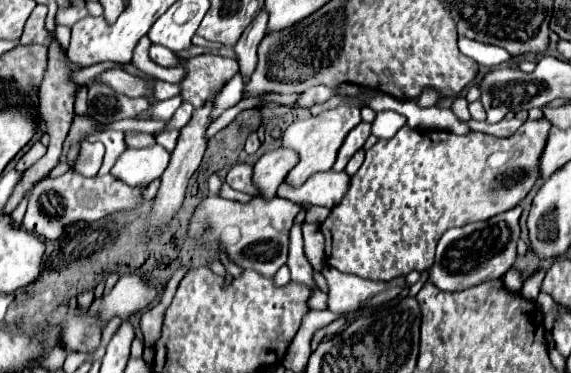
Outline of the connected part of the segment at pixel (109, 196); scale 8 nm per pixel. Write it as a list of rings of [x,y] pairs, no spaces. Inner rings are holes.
[[[68,170],[66,174],[58,178],[42,180],[34,188],[30,202],[28,202],[26,216],[22,220],[22,228],[26,228],[28,232],[38,232],[40,236],[54,240],[62,234],[62,228],[70,222],[76,222],[76,220],[94,222],[116,210],[130,210],[130,208],[144,204],[144,196],[142,196],[144,192],[146,192],[146,186],[132,188],[112,174],[86,178],[74,170]]]

